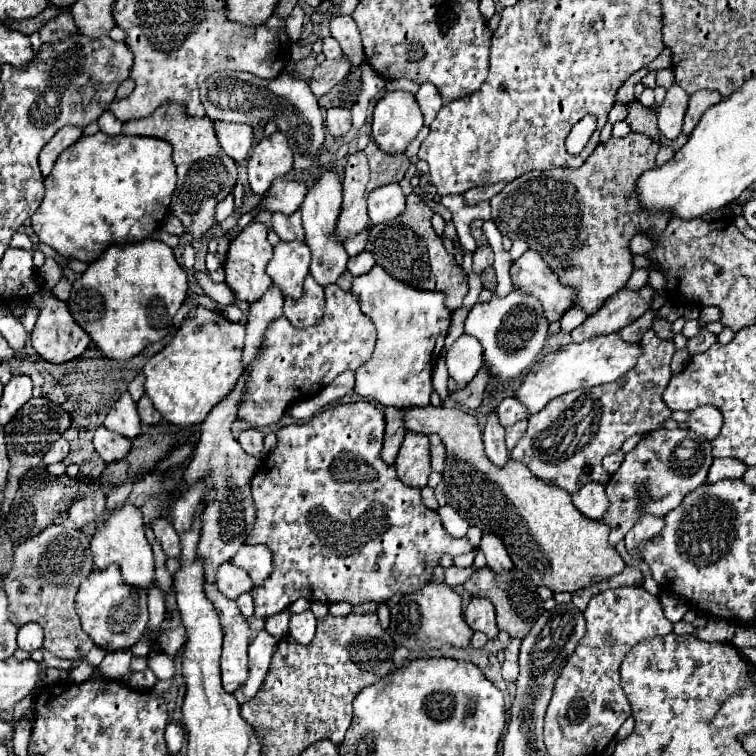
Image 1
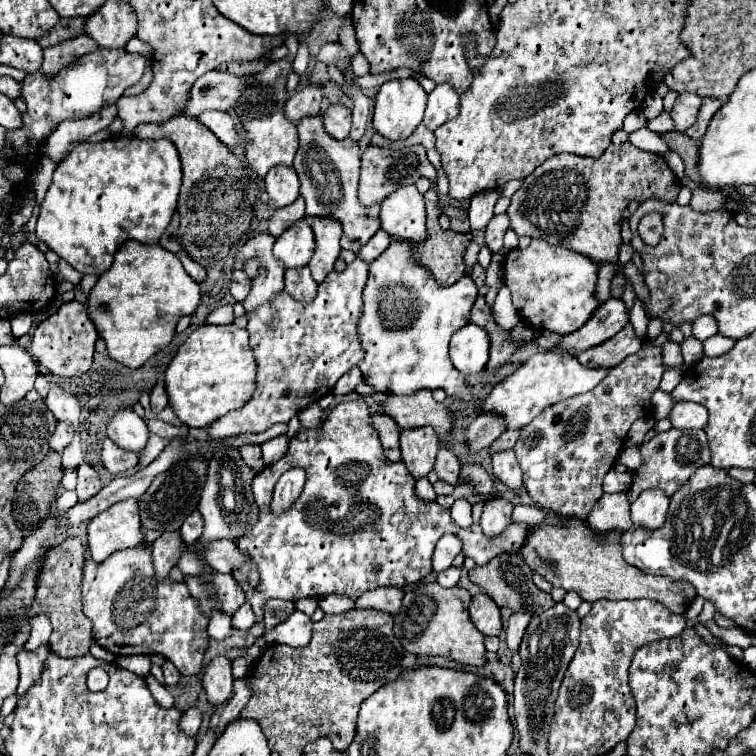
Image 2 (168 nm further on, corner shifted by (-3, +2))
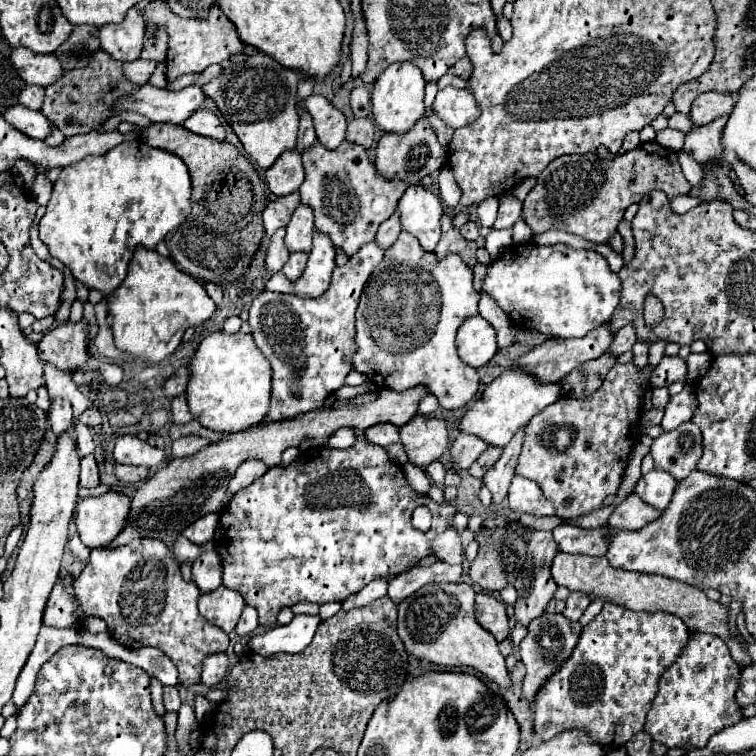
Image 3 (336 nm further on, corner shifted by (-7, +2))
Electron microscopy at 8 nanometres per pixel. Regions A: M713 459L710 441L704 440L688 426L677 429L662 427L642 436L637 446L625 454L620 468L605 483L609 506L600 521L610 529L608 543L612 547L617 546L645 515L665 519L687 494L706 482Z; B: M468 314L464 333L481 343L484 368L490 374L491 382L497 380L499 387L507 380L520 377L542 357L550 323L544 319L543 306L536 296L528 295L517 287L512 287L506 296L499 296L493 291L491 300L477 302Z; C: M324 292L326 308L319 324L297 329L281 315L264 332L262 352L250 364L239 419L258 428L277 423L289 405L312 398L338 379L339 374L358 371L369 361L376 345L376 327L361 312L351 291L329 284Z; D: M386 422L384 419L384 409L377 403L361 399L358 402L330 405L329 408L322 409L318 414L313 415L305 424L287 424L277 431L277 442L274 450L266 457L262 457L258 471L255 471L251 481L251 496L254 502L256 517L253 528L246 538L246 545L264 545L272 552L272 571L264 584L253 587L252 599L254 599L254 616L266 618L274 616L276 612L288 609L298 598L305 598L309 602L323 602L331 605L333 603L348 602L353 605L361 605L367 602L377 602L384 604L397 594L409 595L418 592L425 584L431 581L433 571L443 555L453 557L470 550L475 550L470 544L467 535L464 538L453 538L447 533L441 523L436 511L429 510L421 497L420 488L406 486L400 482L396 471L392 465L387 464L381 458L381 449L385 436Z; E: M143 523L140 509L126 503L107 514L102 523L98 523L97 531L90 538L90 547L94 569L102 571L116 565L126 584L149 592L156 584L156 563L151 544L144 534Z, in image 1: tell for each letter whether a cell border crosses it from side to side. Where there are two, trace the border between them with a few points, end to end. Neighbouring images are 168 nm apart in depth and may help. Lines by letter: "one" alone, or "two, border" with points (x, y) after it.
A: one
B: one
C: one
D: one
E: one

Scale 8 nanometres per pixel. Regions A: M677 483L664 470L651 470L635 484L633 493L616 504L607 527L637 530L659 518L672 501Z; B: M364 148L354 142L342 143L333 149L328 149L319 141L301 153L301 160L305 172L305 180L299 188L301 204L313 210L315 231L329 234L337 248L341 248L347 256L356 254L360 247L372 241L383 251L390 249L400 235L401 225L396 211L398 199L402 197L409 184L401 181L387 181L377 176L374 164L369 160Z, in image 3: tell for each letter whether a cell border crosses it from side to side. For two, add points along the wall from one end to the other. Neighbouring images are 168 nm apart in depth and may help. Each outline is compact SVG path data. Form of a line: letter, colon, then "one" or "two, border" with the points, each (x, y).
A: two, border (633, 493), (647, 504), (660, 512)
B: two, border (395, 211), (377, 228), (374, 234), (375, 240)

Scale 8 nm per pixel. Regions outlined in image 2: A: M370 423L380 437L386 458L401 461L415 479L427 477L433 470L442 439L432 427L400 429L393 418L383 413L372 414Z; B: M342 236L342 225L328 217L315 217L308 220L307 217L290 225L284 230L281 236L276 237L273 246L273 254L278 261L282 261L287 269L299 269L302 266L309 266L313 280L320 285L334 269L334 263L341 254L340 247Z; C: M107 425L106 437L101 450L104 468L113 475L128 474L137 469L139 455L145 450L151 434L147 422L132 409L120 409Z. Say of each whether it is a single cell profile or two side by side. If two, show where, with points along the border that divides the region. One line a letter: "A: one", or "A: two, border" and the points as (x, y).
A: two, border (401, 429), (398, 437), (401, 460)
B: two, border (310, 220), (314, 237), (314, 249), (307, 265)
C: two, border (106, 437), (109, 437), (120, 448), (133, 450), (138, 455)

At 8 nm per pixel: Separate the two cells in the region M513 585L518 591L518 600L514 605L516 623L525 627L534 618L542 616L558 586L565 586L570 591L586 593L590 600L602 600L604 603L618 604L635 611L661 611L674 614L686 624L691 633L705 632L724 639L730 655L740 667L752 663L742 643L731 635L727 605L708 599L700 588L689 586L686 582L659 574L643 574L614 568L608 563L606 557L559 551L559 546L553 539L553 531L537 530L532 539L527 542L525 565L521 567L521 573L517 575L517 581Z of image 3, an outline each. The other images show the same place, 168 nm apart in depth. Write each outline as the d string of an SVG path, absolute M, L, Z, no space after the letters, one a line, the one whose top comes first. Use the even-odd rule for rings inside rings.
M537 530L532 539L527 542L527 555L525 565L521 567L521 573L517 575L517 581L513 584L518 591L518 600L514 605L516 623L528 626L534 618L539 618L546 611L548 602L554 597L554 592L558 588L551 575L551 562L554 555L559 551L553 539L553 531Z
M562 551L554 555L550 570L557 586L565 586L570 591L586 593L590 600L602 600L604 603L618 604L635 611L661 611L674 614L686 624L691 633L705 632L724 639L730 655L740 667L752 663L742 643L731 635L727 605L708 599L706 594L696 586L689 586L686 582L666 578L659 574L643 574L614 568L608 563L606 557L570 554Z

